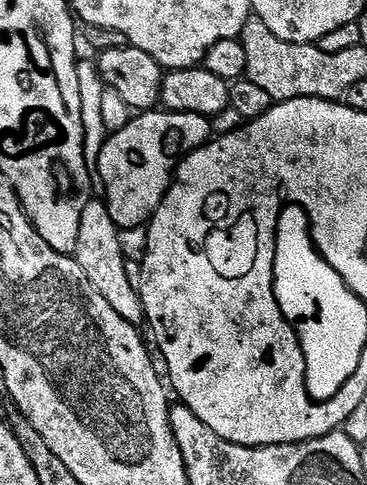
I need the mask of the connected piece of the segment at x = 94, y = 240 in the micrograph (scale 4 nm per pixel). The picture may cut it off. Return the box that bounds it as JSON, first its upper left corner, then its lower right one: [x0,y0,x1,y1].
[74,199,145,326]

